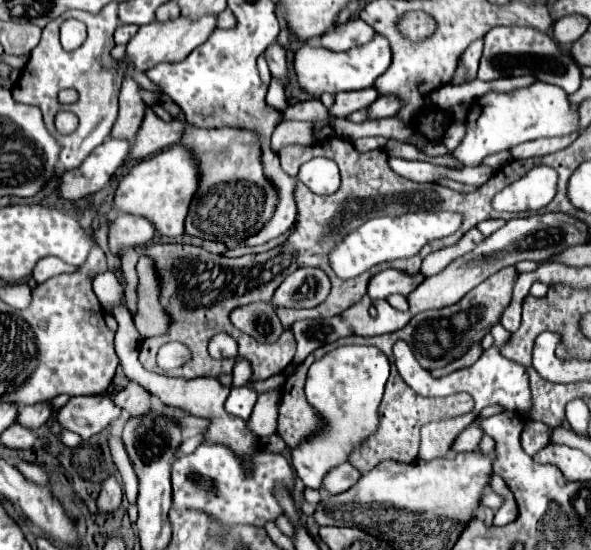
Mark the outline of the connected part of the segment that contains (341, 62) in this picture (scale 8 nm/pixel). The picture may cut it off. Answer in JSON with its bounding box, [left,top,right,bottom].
[294,35,392,97]

